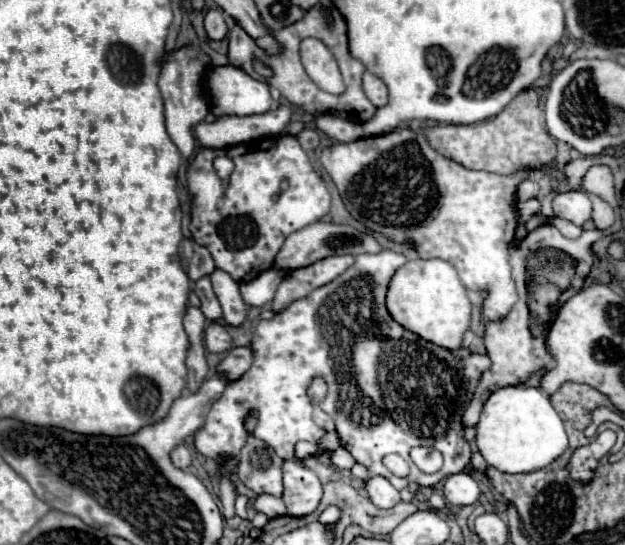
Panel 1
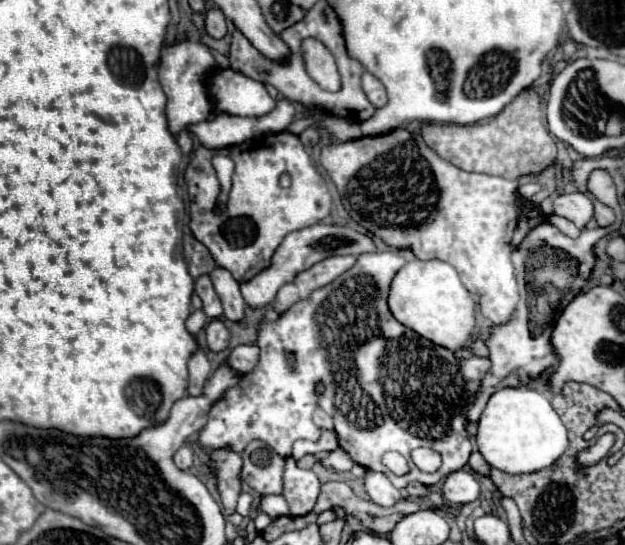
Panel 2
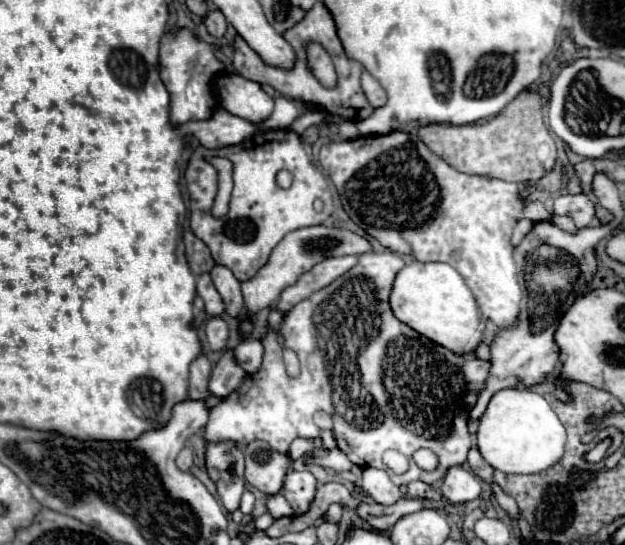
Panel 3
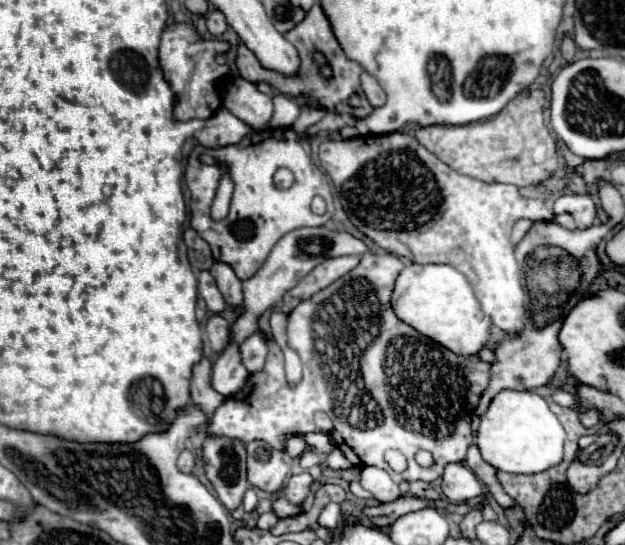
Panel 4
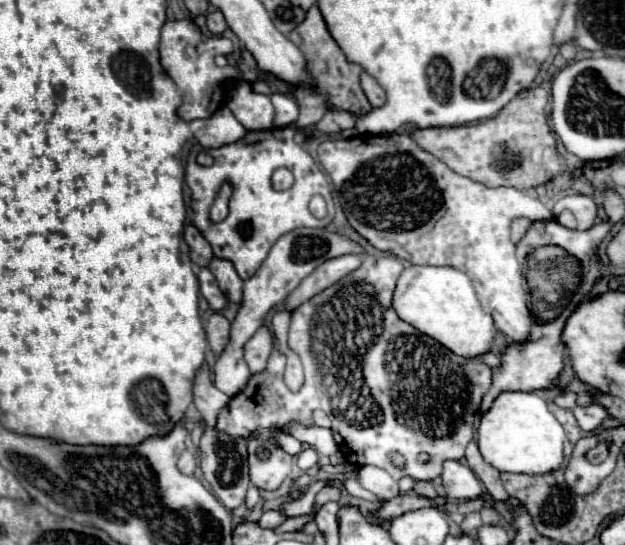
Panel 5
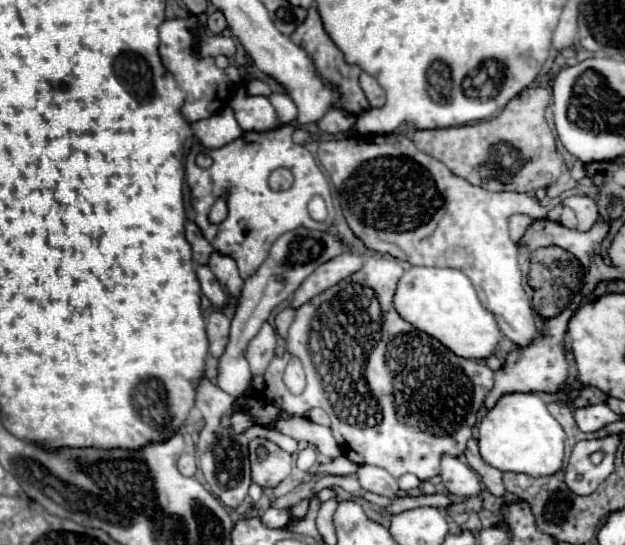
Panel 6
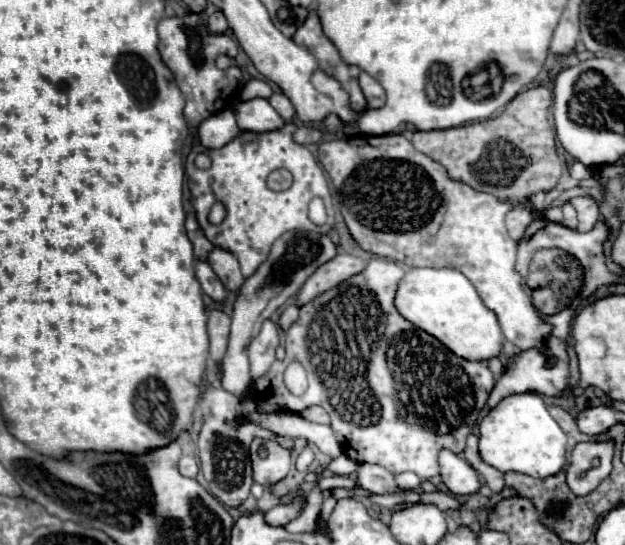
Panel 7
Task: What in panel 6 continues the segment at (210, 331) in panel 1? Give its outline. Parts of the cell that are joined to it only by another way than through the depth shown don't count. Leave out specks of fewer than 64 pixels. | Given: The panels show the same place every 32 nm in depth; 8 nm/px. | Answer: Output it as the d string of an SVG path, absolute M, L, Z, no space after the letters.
M214 310L214 312L210 312L210 316L206 320L206 332L208 332L208 340L210 340L210 354L214 358L220 358L228 344L230 320L220 310Z

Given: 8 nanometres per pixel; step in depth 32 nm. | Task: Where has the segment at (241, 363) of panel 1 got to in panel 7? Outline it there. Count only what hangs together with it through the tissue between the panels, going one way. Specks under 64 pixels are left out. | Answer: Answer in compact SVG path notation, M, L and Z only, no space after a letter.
M266 320L260 334L248 346L252 378L260 378L270 370L272 362L276 360L274 352L278 344L280 344L280 326L272 320Z

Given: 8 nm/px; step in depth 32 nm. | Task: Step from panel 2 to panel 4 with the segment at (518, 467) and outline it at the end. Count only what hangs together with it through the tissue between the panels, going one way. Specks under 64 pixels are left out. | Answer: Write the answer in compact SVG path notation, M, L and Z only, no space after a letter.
M504 390L496 394L486 414L480 418L476 444L482 458L500 472L538 474L562 462L566 432L550 412L546 400L532 390Z

